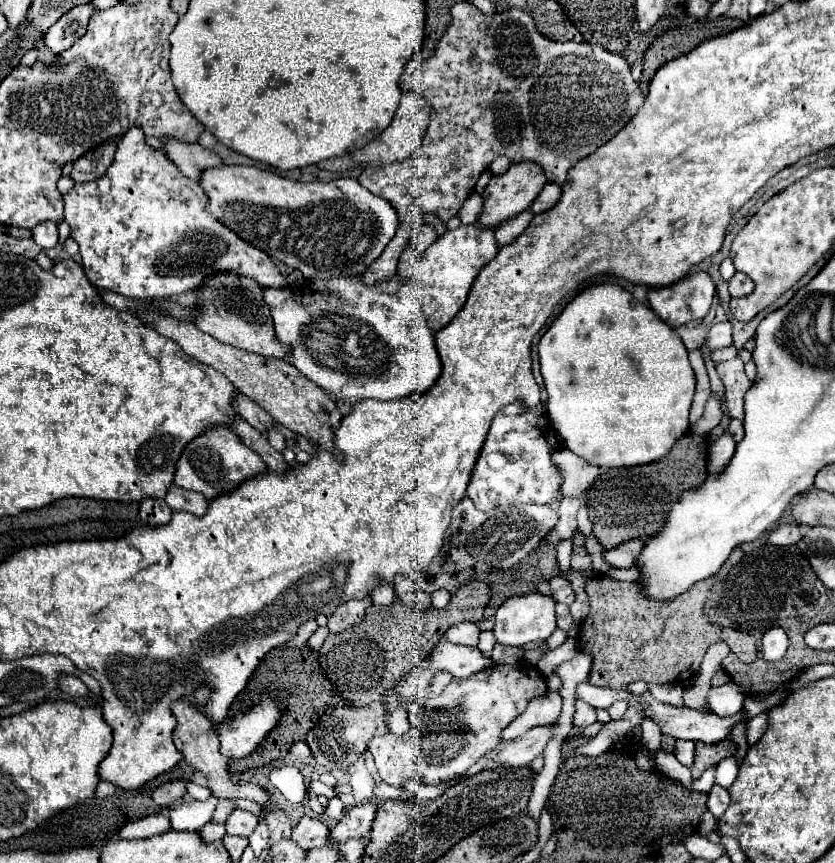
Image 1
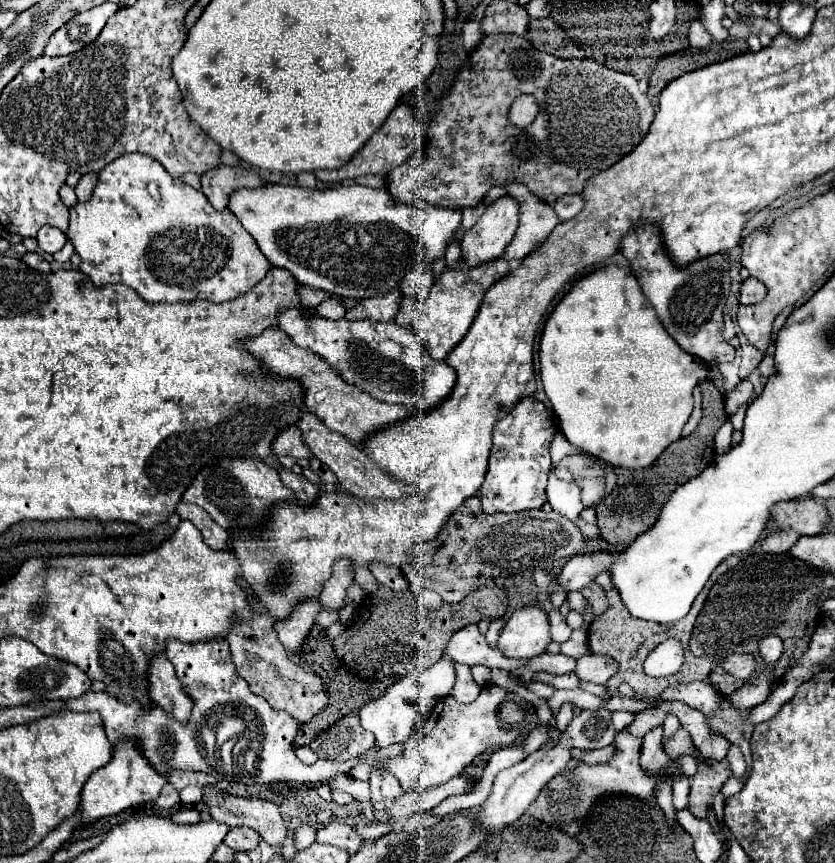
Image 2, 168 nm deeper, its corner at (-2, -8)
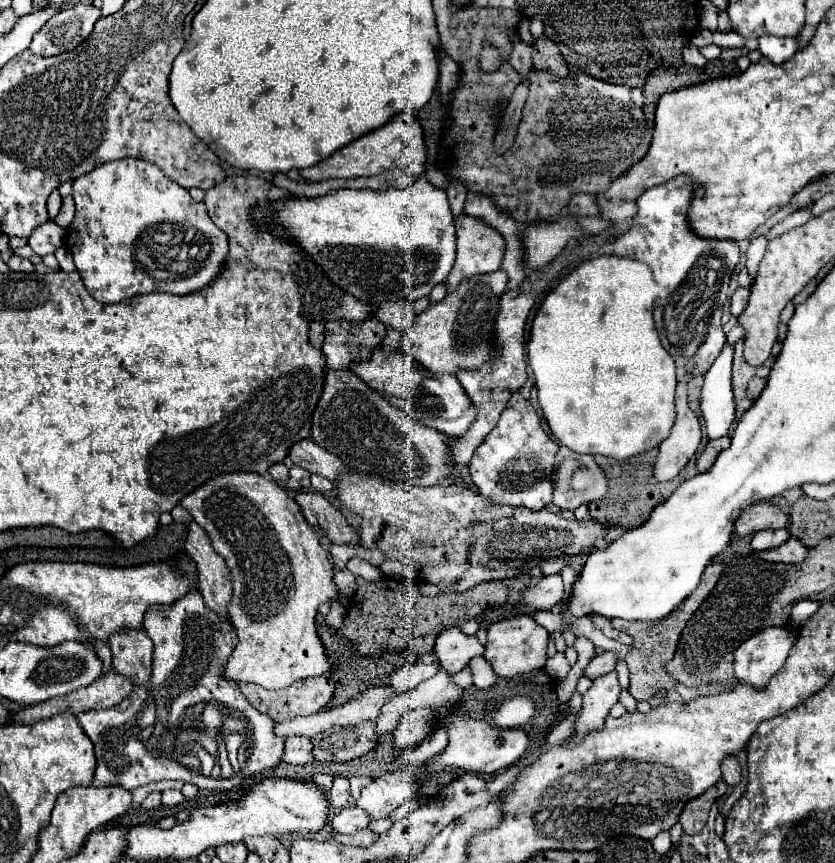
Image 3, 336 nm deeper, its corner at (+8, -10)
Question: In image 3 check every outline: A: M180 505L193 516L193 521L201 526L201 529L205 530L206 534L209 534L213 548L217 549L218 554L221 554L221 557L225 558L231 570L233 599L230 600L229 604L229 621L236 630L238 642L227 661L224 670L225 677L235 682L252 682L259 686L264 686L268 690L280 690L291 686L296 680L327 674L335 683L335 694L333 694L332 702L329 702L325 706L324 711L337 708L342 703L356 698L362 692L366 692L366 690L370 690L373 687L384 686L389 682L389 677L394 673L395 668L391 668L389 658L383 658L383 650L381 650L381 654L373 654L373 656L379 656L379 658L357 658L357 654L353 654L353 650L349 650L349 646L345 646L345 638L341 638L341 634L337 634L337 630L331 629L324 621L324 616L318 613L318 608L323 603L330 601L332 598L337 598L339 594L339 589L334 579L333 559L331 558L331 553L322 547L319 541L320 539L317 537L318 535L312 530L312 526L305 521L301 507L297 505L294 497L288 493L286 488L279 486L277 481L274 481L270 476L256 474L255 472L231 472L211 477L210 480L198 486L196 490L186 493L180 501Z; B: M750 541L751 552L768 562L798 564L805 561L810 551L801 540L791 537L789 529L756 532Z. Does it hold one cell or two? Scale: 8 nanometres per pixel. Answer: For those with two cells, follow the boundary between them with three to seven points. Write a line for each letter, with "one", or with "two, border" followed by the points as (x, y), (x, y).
A: two, border (318, 613), (315, 616), (315, 631), (330, 665), (327, 674)
B: two, border (791, 537), (775, 547), (764, 549), (758, 553)

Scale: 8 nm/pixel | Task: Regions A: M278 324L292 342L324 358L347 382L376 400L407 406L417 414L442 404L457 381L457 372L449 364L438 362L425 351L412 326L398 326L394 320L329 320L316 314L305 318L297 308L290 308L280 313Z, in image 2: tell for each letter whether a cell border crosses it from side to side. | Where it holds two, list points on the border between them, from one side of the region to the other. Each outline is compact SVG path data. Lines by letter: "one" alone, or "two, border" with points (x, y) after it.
A: one

